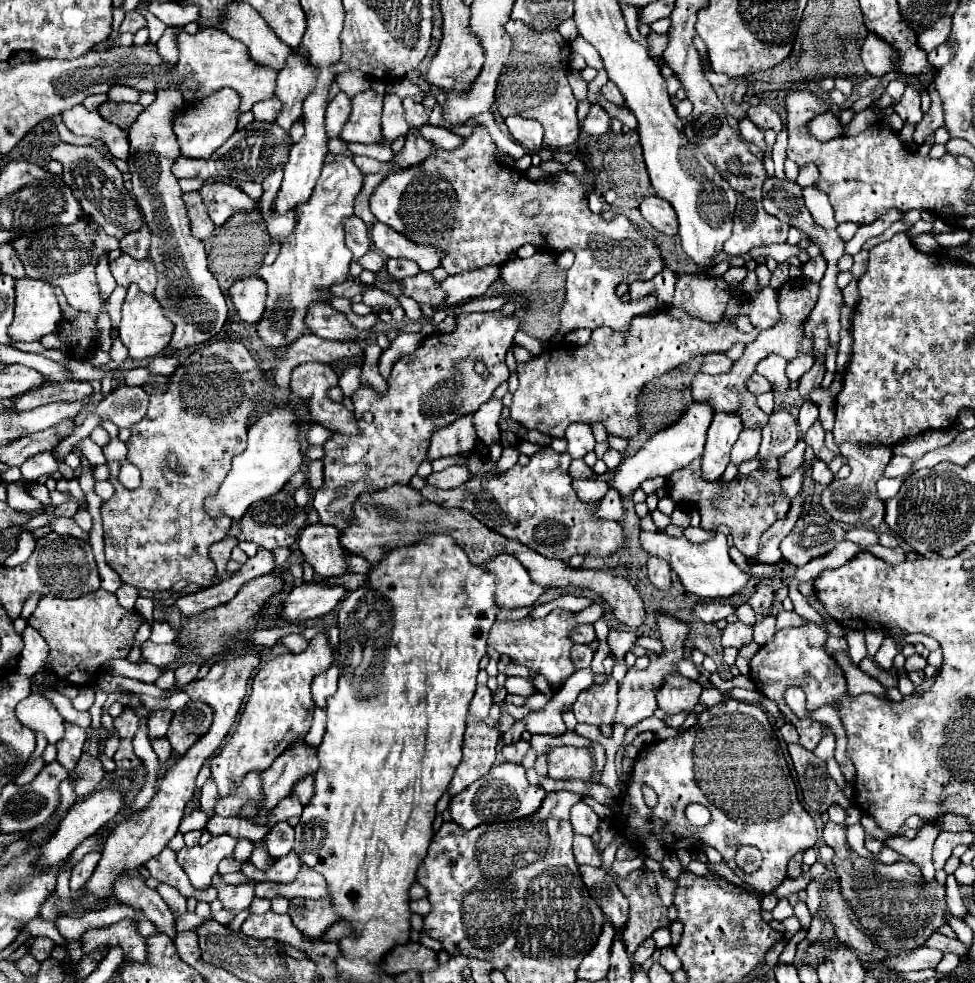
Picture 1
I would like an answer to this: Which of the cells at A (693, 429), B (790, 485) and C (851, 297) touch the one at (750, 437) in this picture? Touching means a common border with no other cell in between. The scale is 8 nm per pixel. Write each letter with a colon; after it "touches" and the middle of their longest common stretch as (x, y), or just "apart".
A: apart
B: apart
C: apart

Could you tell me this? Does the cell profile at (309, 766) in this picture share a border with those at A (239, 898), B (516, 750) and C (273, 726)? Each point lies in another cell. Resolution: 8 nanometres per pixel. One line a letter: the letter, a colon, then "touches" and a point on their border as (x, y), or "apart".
A: apart
B: apart
C: touches (282, 754)

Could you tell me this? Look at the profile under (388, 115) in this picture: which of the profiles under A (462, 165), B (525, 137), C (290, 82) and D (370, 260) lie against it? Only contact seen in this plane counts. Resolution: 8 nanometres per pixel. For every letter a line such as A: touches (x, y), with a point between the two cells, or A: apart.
A: apart
B: apart
C: apart
D: apart

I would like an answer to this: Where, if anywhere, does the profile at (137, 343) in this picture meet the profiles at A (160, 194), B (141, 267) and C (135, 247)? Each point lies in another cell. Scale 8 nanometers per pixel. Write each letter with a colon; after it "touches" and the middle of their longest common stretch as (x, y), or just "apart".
A: touches (165, 317)
B: touches (139, 288)
C: apart

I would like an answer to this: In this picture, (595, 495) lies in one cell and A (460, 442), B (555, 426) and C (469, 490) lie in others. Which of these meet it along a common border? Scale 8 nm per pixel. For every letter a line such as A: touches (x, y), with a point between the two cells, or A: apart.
A: apart
B: apart
C: touches (579, 497)

